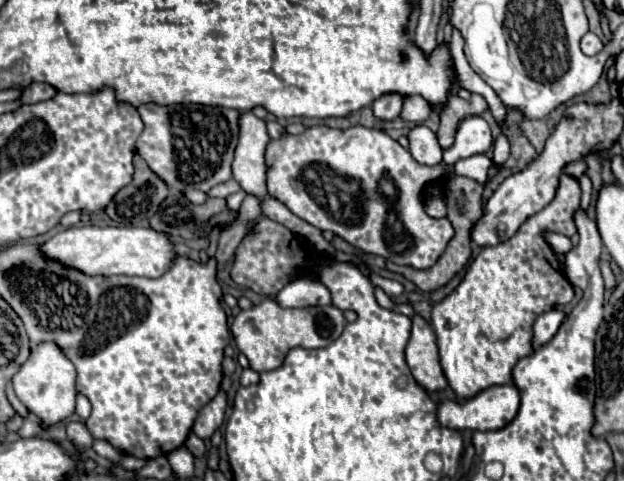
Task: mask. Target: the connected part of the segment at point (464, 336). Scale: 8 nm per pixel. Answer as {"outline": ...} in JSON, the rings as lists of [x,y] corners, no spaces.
{"outline":[[[562,174],[556,198],[542,212],[528,218],[508,242],[486,246],[470,264],[462,284],[432,308],[432,328],[438,336],[440,364],[458,400],[468,400],[490,386],[512,382],[512,368],[520,358],[530,354],[530,348],[532,348],[530,332],[532,332],[534,320],[552,306],[552,300],[560,300],[560,304],[568,304],[574,298],[572,284],[562,274],[558,258],[554,250],[548,246],[548,242],[544,240],[542,230],[552,230],[568,238],[574,236],[576,234],[574,212],[580,206],[580,196],[582,196],[580,182],[570,174]]]}

